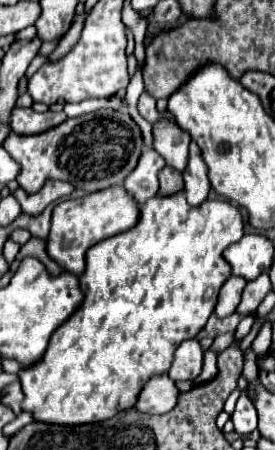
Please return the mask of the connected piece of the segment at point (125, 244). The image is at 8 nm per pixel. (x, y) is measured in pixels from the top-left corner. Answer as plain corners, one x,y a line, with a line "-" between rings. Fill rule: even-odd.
179,191
175,195
169,195
169,197
155,195
153,199
143,203
141,205
141,219
133,229
129,229
125,233
119,233
115,237
103,239
87,251
87,269
79,277
81,279
81,291
85,293
83,305
51,335
51,341
49,341
49,347
47,347
45,355
33,367
25,367
25,371
19,371
19,381
21,381
23,393
25,393
25,399
23,399
23,405
21,405
23,411
29,411
33,415
33,421
39,421
39,423
75,427
75,425
85,425
85,423
99,423
99,421
111,419
113,415
117,415
125,409
131,409
137,403
137,395
141,393
141,387
153,375
163,375
163,373
169,371
169,367
173,363
173,353
181,345
181,341
193,339
205,327
209,315
215,309
217,293
219,293
221,285
231,277
231,267
223,259
221,253
231,243
239,241
241,237
243,237
243,219
241,219
239,209
233,207
231,203
205,201
201,207
191,207
189,203
185,203
185,193
183,191

